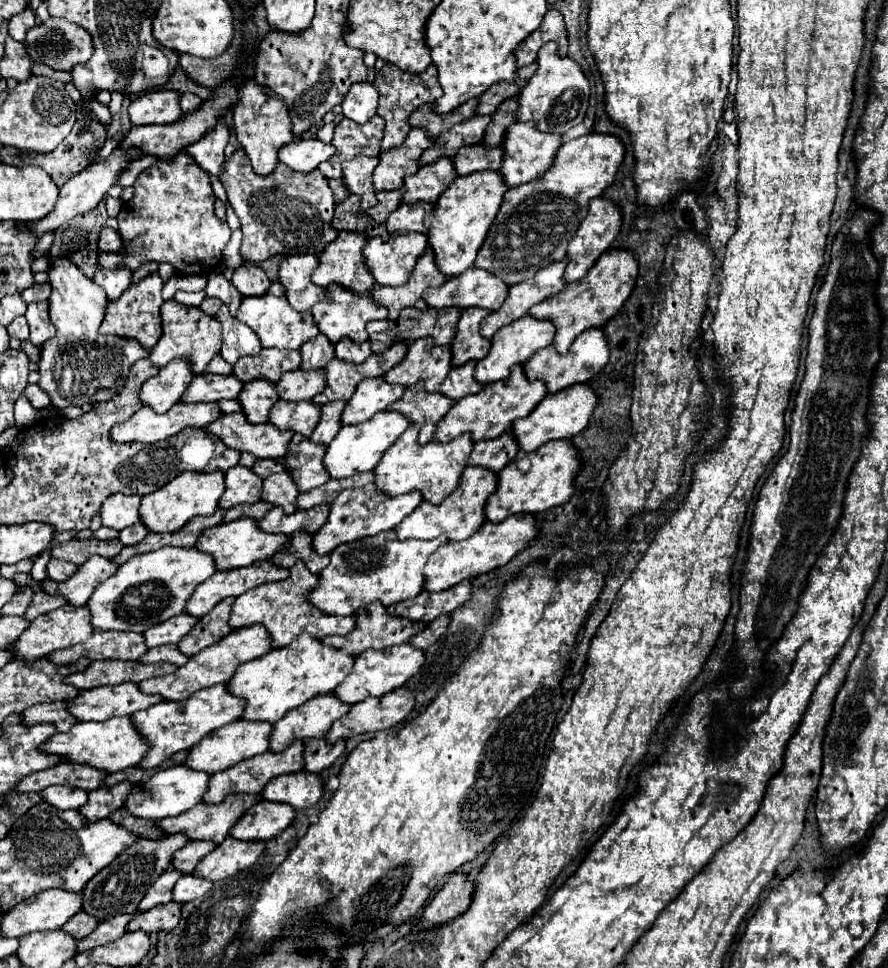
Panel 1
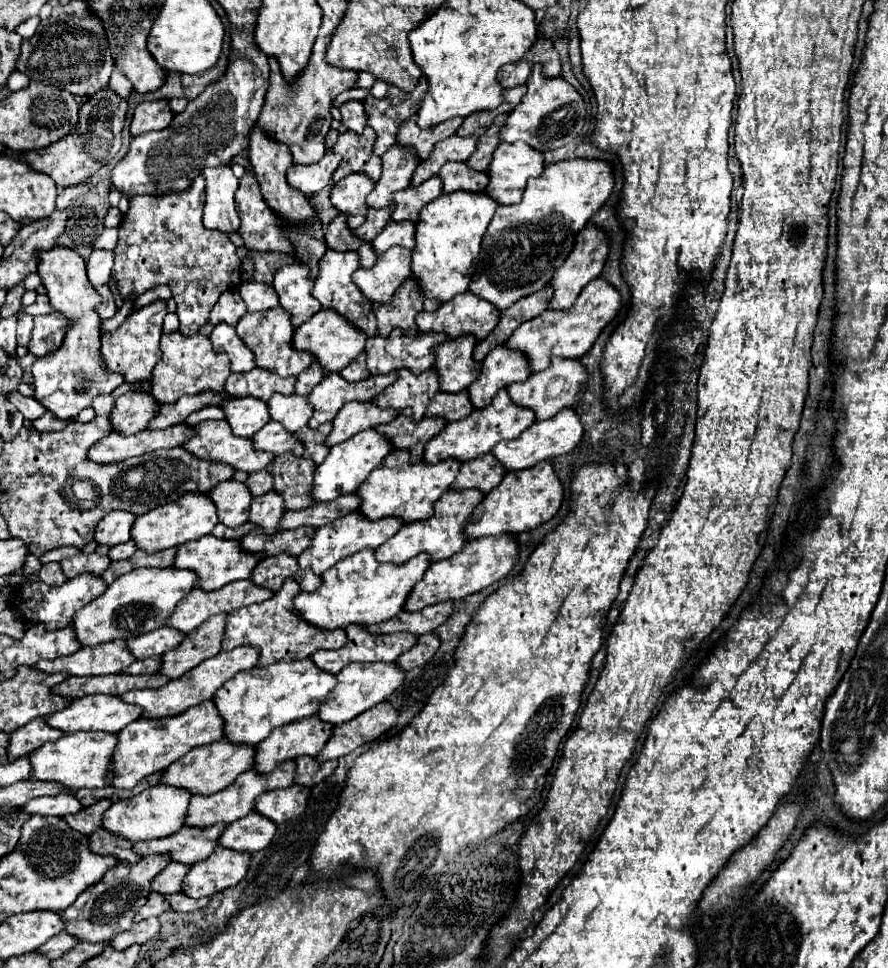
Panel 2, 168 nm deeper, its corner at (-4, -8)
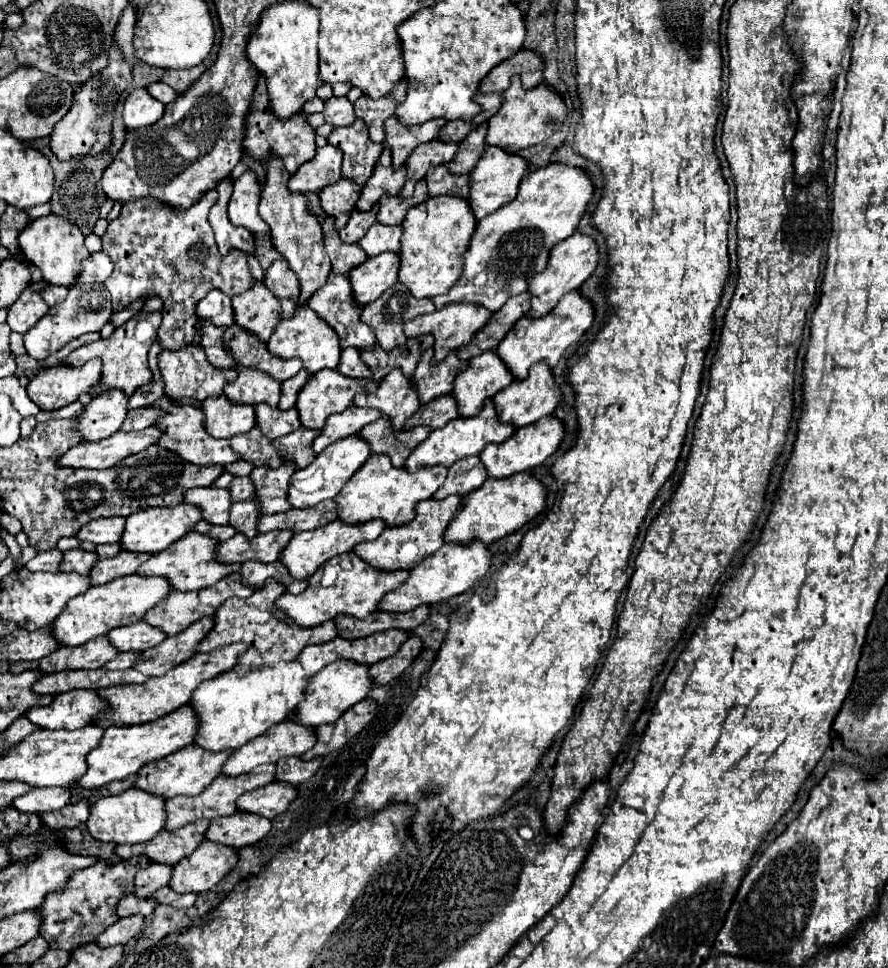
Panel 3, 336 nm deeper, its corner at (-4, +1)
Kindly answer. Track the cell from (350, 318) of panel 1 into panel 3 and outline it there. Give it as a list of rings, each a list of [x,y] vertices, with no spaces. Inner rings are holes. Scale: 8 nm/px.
[[[306,305],[298,307],[292,319],[280,321],[272,337],[268,339],[268,349],[270,353],[284,359],[300,357],[304,363],[304,369],[312,375],[322,369],[336,369],[340,363],[340,353],[342,353],[340,337],[336,337],[336,333],[332,333],[332,327],[324,325],[324,321],[320,321],[320,317],[316,317],[316,313],[312,313],[312,309],[308,309]]]

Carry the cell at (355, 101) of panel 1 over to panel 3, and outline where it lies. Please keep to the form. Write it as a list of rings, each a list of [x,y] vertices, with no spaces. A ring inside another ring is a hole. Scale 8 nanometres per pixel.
[[[330,97],[324,107],[326,123],[332,123],[334,127],[348,127],[356,119],[354,105],[348,101],[348,97]]]

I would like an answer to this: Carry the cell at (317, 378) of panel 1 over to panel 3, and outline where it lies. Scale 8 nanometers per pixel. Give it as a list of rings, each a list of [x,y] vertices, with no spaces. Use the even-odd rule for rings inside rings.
[[[256,405],[256,425],[270,439],[278,439],[278,437],[288,435],[302,427],[296,407],[282,411],[282,409],[270,407],[270,405]]]

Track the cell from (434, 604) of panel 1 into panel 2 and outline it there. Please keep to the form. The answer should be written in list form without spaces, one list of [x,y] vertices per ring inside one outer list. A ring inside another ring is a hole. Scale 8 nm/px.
[[[442,602],[436,606],[426,606],[424,610],[412,614],[402,610],[396,614],[396,618],[390,618],[388,622],[366,626],[370,634],[394,634],[394,632],[410,632],[414,636],[422,636],[428,632],[434,632],[436,626],[440,626],[448,614],[452,614],[452,602]]]

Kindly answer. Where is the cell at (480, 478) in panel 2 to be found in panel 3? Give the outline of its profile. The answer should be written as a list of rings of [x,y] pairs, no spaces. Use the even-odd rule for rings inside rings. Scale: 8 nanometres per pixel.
[[[478,455],[464,457],[450,467],[444,485],[434,493],[434,497],[444,499],[454,493],[466,495],[478,489],[486,479],[488,479],[488,473],[484,473],[484,465],[480,465],[480,457]]]

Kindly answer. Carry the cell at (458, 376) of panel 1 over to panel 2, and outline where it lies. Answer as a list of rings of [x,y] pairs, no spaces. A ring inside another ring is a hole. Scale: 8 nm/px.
[[[462,390],[460,394],[436,394],[432,398],[432,402],[428,404],[424,416],[440,416],[446,422],[454,422],[454,420],[462,420],[472,412],[472,404],[468,398],[468,392]]]

